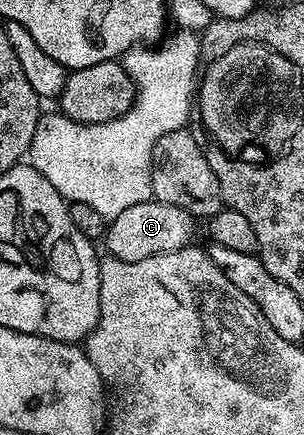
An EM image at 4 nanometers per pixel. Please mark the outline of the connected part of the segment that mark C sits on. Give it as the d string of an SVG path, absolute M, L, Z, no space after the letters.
M156 199L136 202L136 206L128 206L121 214L116 214L107 223L104 245L111 257L124 262L140 262L143 258L152 258L156 254L168 254L187 247L194 236L195 217L180 206L172 206L168 202Z

